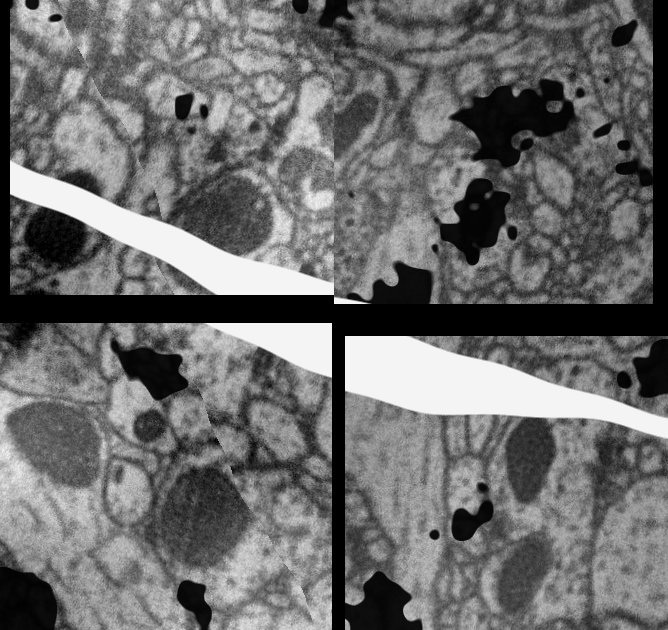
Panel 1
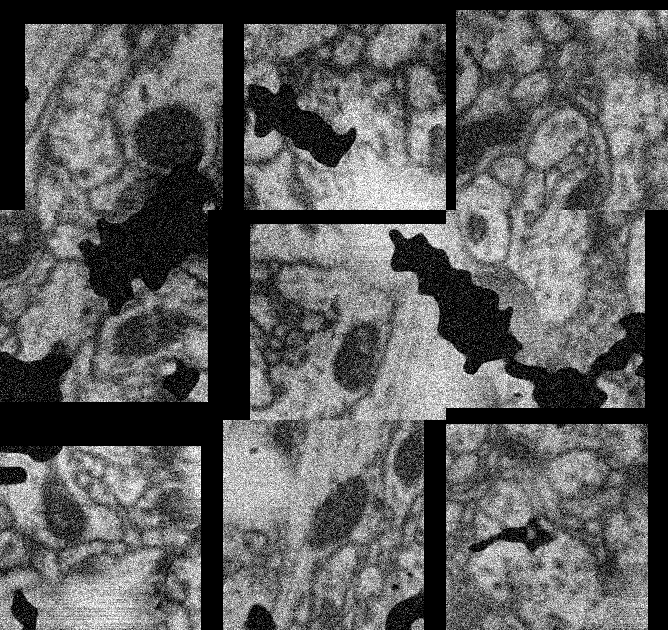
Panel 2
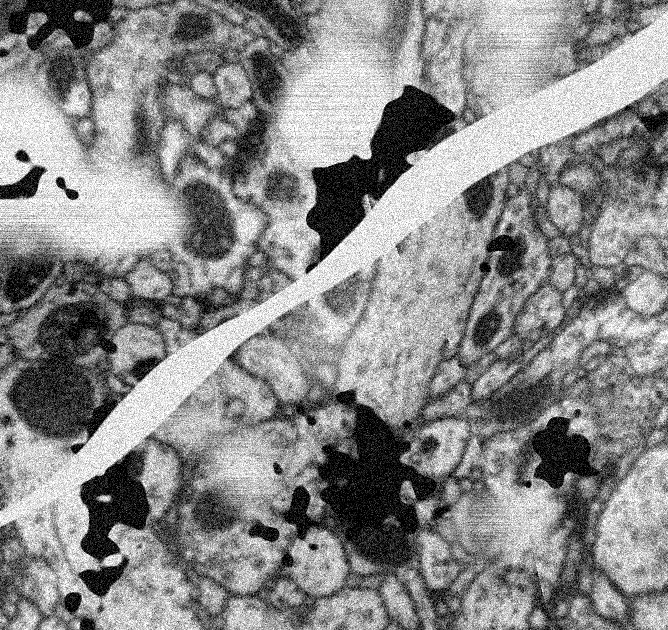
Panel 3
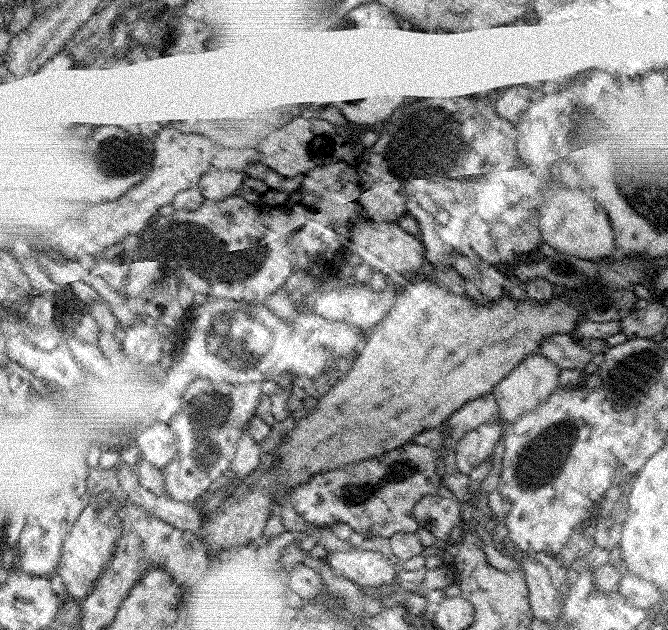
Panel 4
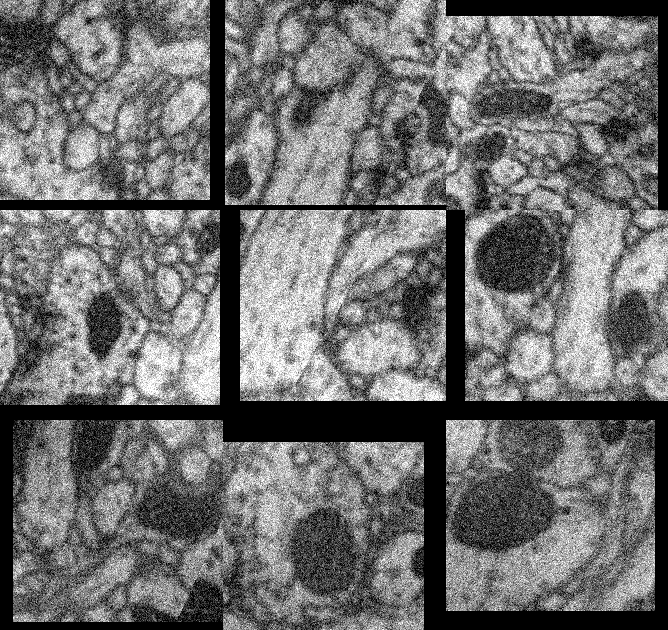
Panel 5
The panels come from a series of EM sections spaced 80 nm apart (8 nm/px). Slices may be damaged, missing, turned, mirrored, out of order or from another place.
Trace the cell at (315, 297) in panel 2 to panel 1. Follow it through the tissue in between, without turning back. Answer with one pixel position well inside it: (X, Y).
(270, 424)

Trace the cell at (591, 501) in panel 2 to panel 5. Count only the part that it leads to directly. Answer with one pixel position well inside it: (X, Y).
(142, 61)

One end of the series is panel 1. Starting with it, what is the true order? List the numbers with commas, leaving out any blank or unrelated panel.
1, 4, 5, 3, 2

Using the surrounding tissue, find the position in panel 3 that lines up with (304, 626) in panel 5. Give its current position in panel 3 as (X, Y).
(197, 576)

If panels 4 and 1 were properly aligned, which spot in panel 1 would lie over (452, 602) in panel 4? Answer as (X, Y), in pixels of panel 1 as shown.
(617, 226)

